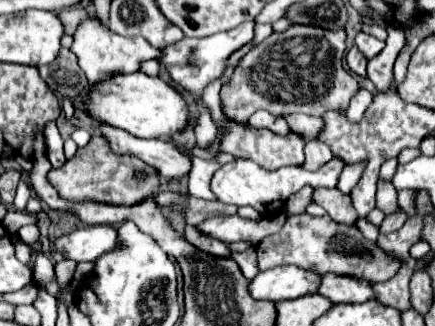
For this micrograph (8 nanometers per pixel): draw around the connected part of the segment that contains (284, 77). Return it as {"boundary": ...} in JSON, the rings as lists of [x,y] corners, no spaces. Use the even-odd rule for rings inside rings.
{"boundary":[[[294,24],[286,32],[274,32],[236,64],[232,80],[222,86],[220,98],[224,102],[224,114],[234,122],[248,122],[260,108],[274,116],[298,112],[322,116],[330,110],[344,112],[350,98],[358,92],[358,82],[342,66],[344,50],[344,28],[326,30],[320,26]]]}

